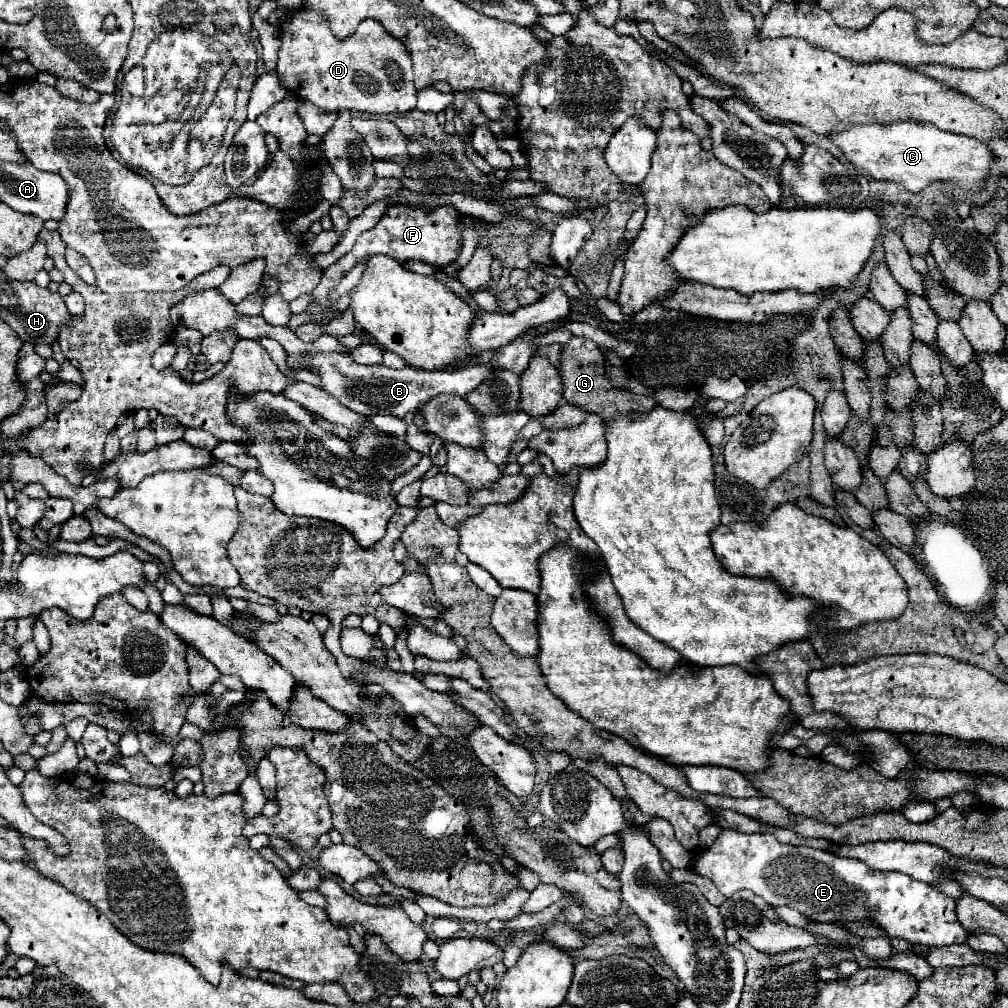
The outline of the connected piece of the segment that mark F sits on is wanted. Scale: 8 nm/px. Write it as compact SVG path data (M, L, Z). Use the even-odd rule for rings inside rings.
M394 204L386 210L386 214L380 218L380 222L362 232L354 244L354 248L342 256L338 262L328 266L322 274L322 282L316 286L312 292L312 300L330 308L328 304L328 292L340 282L340 278L354 268L356 264L364 262L366 258L374 254L386 254L390 258L396 258L400 262L408 260L420 260L430 266L444 268L448 264L454 264L458 254L460 254L460 242L462 242L462 232L458 228L460 214L452 204L444 204L438 208L424 208L424 206L406 206L406 204Z

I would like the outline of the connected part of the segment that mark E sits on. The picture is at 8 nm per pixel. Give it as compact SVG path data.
M722 830L710 848L694 854L690 868L710 878L726 898L738 890L752 890L766 902L786 904L816 922L872 920L888 938L902 938L930 948L966 944L968 940L968 932L954 916L956 900L932 884L918 882L908 874L870 870L864 862L834 856L832 852L780 844L772 834Z

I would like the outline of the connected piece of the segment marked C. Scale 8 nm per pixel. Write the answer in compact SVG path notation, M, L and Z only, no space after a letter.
M894 122L888 126L882 124L854 124L846 130L838 130L828 136L830 142L834 142L842 154L844 160L850 162L854 168L864 170L868 176L876 180L892 180L906 186L910 192L920 192L934 180L950 180L954 186L960 186L962 190L978 190L982 180L988 174L992 150L978 142L976 138L962 138L962 134L946 134L944 130L938 130L936 126L926 126L926 122Z

